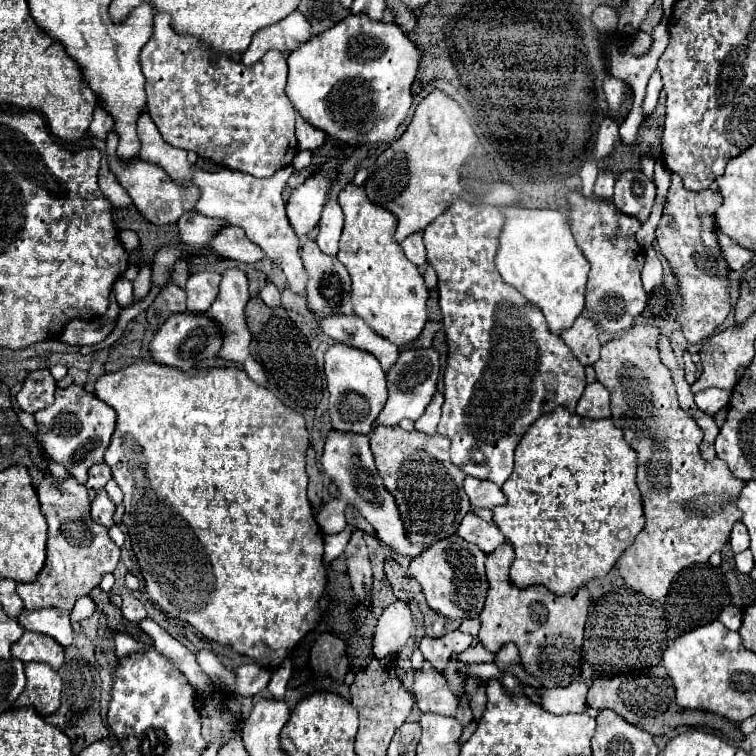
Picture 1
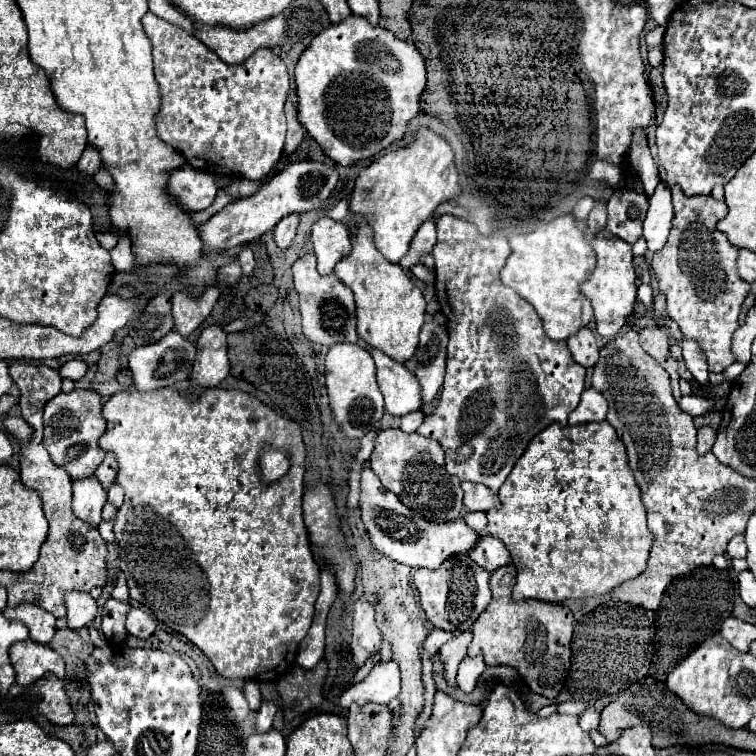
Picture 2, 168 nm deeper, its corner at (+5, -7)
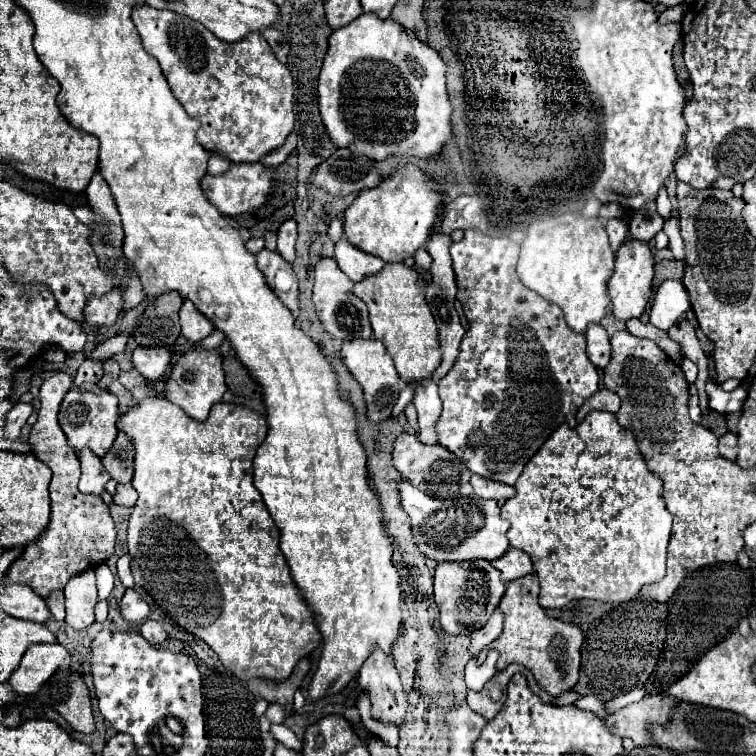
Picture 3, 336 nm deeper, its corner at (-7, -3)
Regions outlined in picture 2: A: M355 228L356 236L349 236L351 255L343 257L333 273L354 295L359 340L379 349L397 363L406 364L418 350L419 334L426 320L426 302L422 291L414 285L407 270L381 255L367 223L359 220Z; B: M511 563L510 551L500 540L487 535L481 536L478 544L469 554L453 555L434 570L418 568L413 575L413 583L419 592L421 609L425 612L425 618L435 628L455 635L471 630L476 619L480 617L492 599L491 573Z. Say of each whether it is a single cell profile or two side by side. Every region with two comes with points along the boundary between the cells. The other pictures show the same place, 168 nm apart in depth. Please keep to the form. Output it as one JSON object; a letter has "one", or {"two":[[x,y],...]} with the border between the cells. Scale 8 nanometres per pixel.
{"A":"one","B":{"two":[[469,554],[469,557],[474,562],[490,573]]}}

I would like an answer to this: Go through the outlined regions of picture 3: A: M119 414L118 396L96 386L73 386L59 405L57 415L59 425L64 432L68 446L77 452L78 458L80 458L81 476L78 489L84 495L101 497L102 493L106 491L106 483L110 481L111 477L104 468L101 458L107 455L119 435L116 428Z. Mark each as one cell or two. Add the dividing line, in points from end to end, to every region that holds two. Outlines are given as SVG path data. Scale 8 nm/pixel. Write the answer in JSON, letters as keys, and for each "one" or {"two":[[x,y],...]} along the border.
{"A":{"two":[[77,452],[82,449],[90,449],[101,457]]}}

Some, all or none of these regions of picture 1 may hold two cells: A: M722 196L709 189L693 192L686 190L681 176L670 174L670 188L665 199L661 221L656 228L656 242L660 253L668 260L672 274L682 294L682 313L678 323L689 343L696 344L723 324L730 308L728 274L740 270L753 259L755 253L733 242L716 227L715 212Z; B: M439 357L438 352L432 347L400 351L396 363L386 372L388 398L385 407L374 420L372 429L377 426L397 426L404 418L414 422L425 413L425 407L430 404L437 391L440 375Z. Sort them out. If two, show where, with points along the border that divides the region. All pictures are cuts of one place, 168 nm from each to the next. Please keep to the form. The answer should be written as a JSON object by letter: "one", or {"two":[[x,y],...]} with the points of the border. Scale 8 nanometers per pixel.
{"A":{"two":[[716,227],[714,232],[719,248],[724,263],[730,269]]},"B":"one"}

